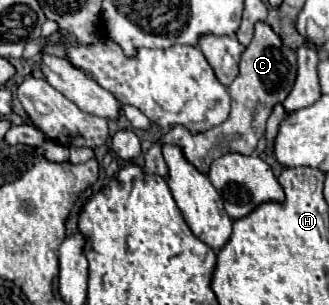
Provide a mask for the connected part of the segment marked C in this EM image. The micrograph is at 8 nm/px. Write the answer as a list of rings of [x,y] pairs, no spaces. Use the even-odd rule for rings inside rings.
[[[258,22],[254,28],[252,42],[242,52],[240,74],[228,86],[232,98],[232,112],[228,120],[200,134],[190,134],[184,126],[174,126],[168,134],[164,134],[158,142],[154,142],[148,148],[144,156],[144,172],[168,178],[168,166],[162,158],[162,144],[180,146],[186,160],[192,166],[196,166],[196,170],[200,170],[202,174],[208,174],[212,160],[218,160],[228,152],[238,152],[244,156],[254,154],[258,140],[264,138],[268,116],[272,114],[276,104],[284,102],[284,98],[292,90],[294,80],[296,80],[296,54],[288,46],[284,46],[280,36],[276,36],[266,22]]]

